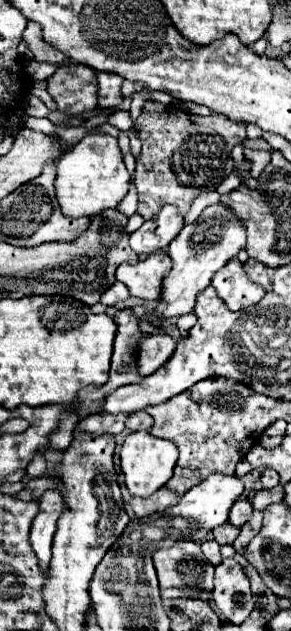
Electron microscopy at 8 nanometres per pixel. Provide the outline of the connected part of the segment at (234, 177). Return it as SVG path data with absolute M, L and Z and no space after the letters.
M234 170L229 176L227 176L227 178L225 178L225 180L222 180L217 185L216 190L218 193L222 195L234 190L240 184L241 184L241 179L236 170Z

